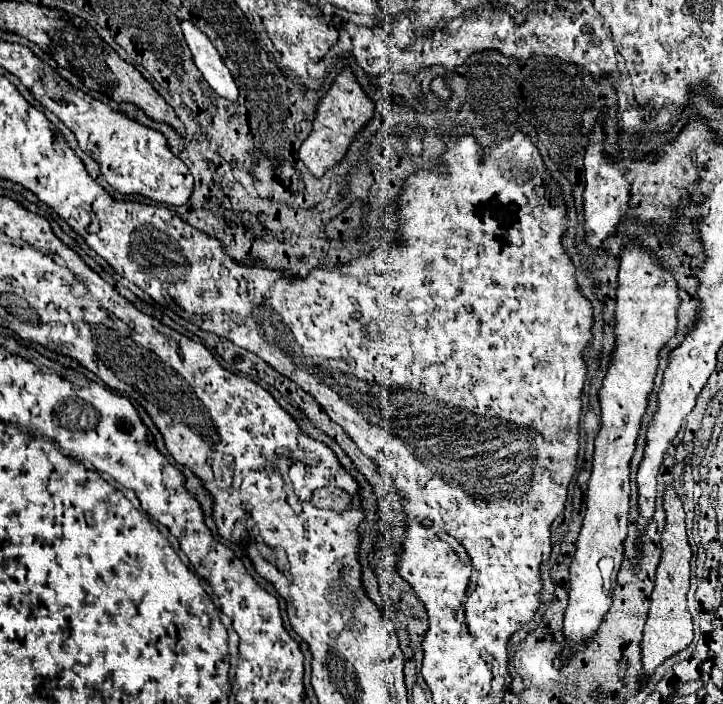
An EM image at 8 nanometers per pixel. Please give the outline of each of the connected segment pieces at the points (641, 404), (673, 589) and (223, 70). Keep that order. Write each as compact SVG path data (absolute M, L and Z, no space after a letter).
M628 246L620 254L620 272L618 272L618 288L616 288L616 312L614 312L614 352L610 356L608 374L602 380L602 388L598 392L600 398L600 430L594 440L594 462L592 462L592 476L588 482L586 492L586 516L584 524L576 542L576 554L570 566L570 604L564 618L564 634L568 638L564 652L556 660L556 668L560 668L572 652L590 638L598 626L604 620L606 610L610 608L610 598L604 590L604 582L598 570L598 562L604 556L614 558L618 572L622 562L622 542L626 538L626 526L628 526L628 500L630 500L630 458L636 448L636 438L640 432L640 420L646 412L648 394L654 386L656 366L658 366L658 350L664 348L664 344L676 334L676 308L678 308L678 286L672 276L672 272L662 270L654 256L650 256L646 250L638 246Z
M672 486L664 490L664 512L666 512L666 528L662 534L662 558L656 572L656 586L652 592L652 604L648 612L648 620L644 626L642 638L642 664L644 674L652 674L666 658L678 654L692 642L692 616L686 606L688 578L690 578L690 544L684 528L684 510L678 494Z
M190 20L182 22L182 32L184 32L186 44L192 50L192 56L194 56L198 70L208 80L212 90L218 96L226 98L228 102L236 102L238 100L238 86L236 86L230 70L222 62L218 50L208 40L208 36L202 30L198 30Z

